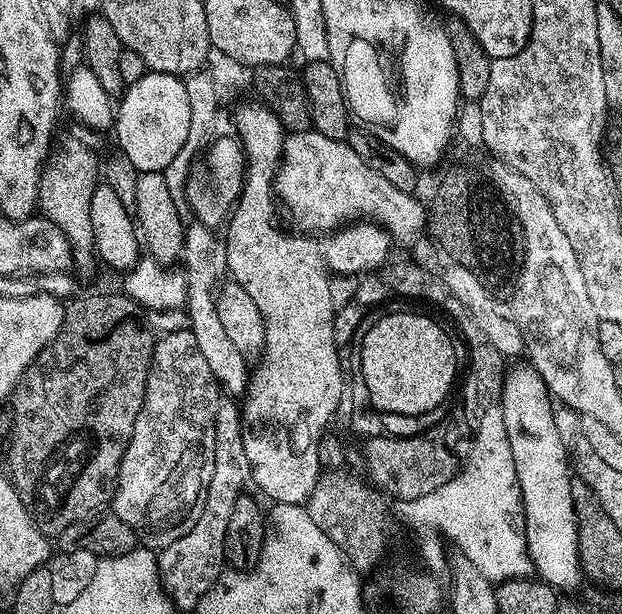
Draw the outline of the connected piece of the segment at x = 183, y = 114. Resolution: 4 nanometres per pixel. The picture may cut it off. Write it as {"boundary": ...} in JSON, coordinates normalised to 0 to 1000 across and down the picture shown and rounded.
{"boundary":[[[235,116],[223,134],[206,138],[199,156],[193,158],[185,176],[185,217],[188,235],[201,252],[199,265],[225,280],[260,280],[275,270],[281,251],[294,244],[294,231],[301,231],[301,218],[307,212],[307,166],[301,161],[301,140],[297,130],[288,124],[277,124],[267,117]]]}

